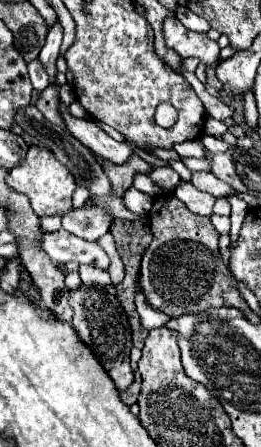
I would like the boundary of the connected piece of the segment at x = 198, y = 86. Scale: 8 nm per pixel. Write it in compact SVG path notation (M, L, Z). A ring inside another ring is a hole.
M180 60L180 72L182 72L182 76L184 76L184 78L190 82L190 86L194 88L194 92L198 94L198 98L202 100L202 104L204 104L206 112L210 114L210 118L224 120L224 118L230 118L230 116L232 116L230 106L228 106L228 104L224 104L220 98L210 96L210 94L206 92L204 84L202 84L202 82L196 78L196 74L194 74L194 72L188 72L188 70L184 68L184 60Z

